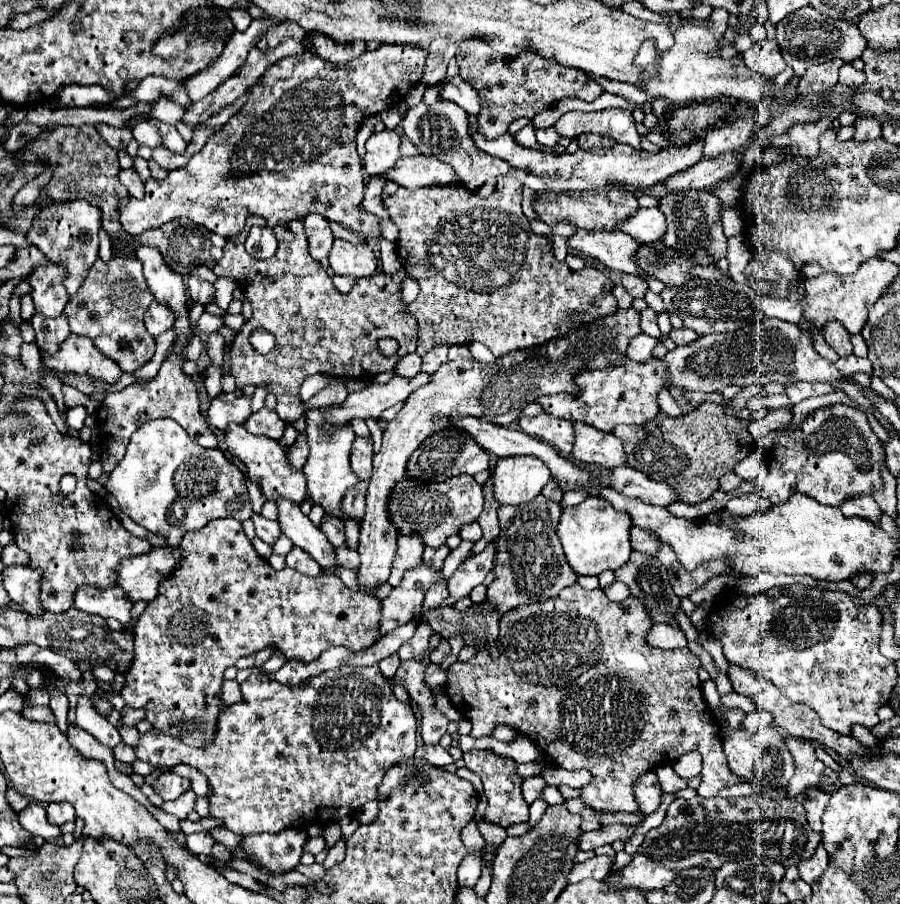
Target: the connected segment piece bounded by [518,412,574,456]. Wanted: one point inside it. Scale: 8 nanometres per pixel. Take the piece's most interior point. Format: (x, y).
(557, 432)

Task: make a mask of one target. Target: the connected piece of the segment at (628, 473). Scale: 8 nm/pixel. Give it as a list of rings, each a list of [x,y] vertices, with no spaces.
[[[616,468],[610,480],[610,486],[622,492],[624,496],[630,498],[640,498],[646,504],[656,504],[656,506],[670,506],[674,502],[680,502],[678,494],[666,486],[666,482],[654,482],[646,478],[642,472],[632,470],[632,468]]]

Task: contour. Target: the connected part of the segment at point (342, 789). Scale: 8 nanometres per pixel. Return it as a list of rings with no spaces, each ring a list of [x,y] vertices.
[[[344,666],[344,668],[338,668],[338,670],[324,672],[320,676],[314,676],[314,678],[310,678],[310,680],[298,684],[298,686],[282,686],[278,682],[270,682],[266,678],[266,674],[258,674],[258,676],[250,676],[240,688],[242,688],[244,698],[242,698],[242,702],[228,706],[218,716],[218,732],[216,732],[216,738],[214,738],[212,746],[208,746],[204,750],[190,748],[182,740],[176,740],[176,738],[170,738],[166,734],[160,734],[160,732],[152,730],[150,734],[140,736],[140,746],[134,748],[138,760],[144,760],[144,762],[154,764],[154,766],[170,766],[172,768],[176,764],[188,764],[188,766],[200,770],[208,778],[208,782],[214,790],[214,796],[210,796],[210,816],[222,818],[224,826],[228,830],[232,830],[234,834],[240,834],[240,836],[260,834],[260,832],[278,834],[284,828],[308,828],[312,824],[320,826],[320,822],[322,824],[324,822],[338,822],[342,816],[352,814],[354,810],[362,808],[366,802],[376,800],[376,788],[382,782],[382,774],[390,766],[406,762],[416,752],[416,728],[418,726],[416,726],[416,716],[412,712],[412,706],[406,706],[406,704],[396,700],[396,696],[390,690],[390,680],[380,674],[378,666],[370,666],[370,668],[348,668],[348,666]]]

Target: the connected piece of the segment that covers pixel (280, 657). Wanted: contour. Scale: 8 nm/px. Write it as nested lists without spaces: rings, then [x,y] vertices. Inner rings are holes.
[[[274,652],[272,654],[272,658],[264,664],[264,666],[261,666],[261,670],[263,673],[270,673],[274,672],[274,670],[278,670],[278,668],[282,668],[286,664],[286,656],[282,654],[282,652]]]

